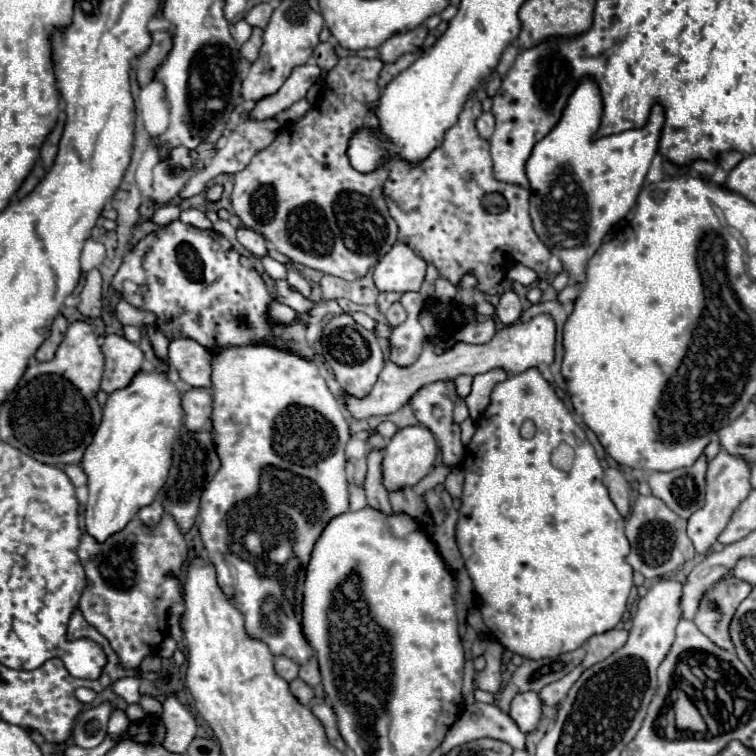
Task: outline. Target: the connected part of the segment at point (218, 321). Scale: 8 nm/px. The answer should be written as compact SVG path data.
M172 221L158 233L147 237L148 253L144 257L142 267L144 267L144 283L148 285L148 289L144 291L142 307L156 315L156 325L148 325L146 335L160 361L168 363L168 345L172 339L194 339L214 355L226 347L270 345L314 361L312 345L306 341L306 323L300 319L294 319L292 323L272 323L270 319L272 295L268 291L264 277L256 269L246 269L240 265L240 253L230 245L228 239L220 237L214 231L204 231L194 225L186 225L182 221Z

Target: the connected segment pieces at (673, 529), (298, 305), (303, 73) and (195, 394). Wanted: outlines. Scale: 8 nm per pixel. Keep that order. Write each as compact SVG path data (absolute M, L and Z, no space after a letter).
M640 495L636 499L632 513L626 519L626 537L632 545L628 563L634 567L634 571L640 571L646 579L664 577L682 567L686 561L694 559L696 555L694 545L686 533L686 521L676 513L672 513L672 509L668 509L664 501L660 501L654 495L650 497Z
M276 279L276 301L298 311L298 315L306 315L314 307L314 301L306 299L300 291L292 289L286 279Z
M308 61L306 65L296 67L292 71L292 75L288 77L288 81L280 87L280 91L276 95L266 97L264 101L256 103L256 109L252 111L252 117L272 119L276 113L288 109L298 99L304 99L306 93L308 93L308 89L314 83L318 83L320 77L322 77L322 69L314 61Z
M190 389L182 397L182 409L188 431L200 431L212 417L212 395L202 389Z

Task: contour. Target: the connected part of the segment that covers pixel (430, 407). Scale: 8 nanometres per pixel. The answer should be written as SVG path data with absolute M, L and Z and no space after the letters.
M436 381L420 387L412 399L410 407L420 425L430 429L442 451L442 465L458 467L464 459L464 445L460 439L460 427L452 423L454 403L448 395L446 383Z

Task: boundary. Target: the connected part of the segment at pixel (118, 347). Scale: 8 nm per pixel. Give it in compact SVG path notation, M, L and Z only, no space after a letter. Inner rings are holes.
M108 335L102 343L102 353L106 357L104 377L102 377L102 391L114 393L124 389L132 383L136 373L142 369L144 355L138 345L126 341L120 335Z

